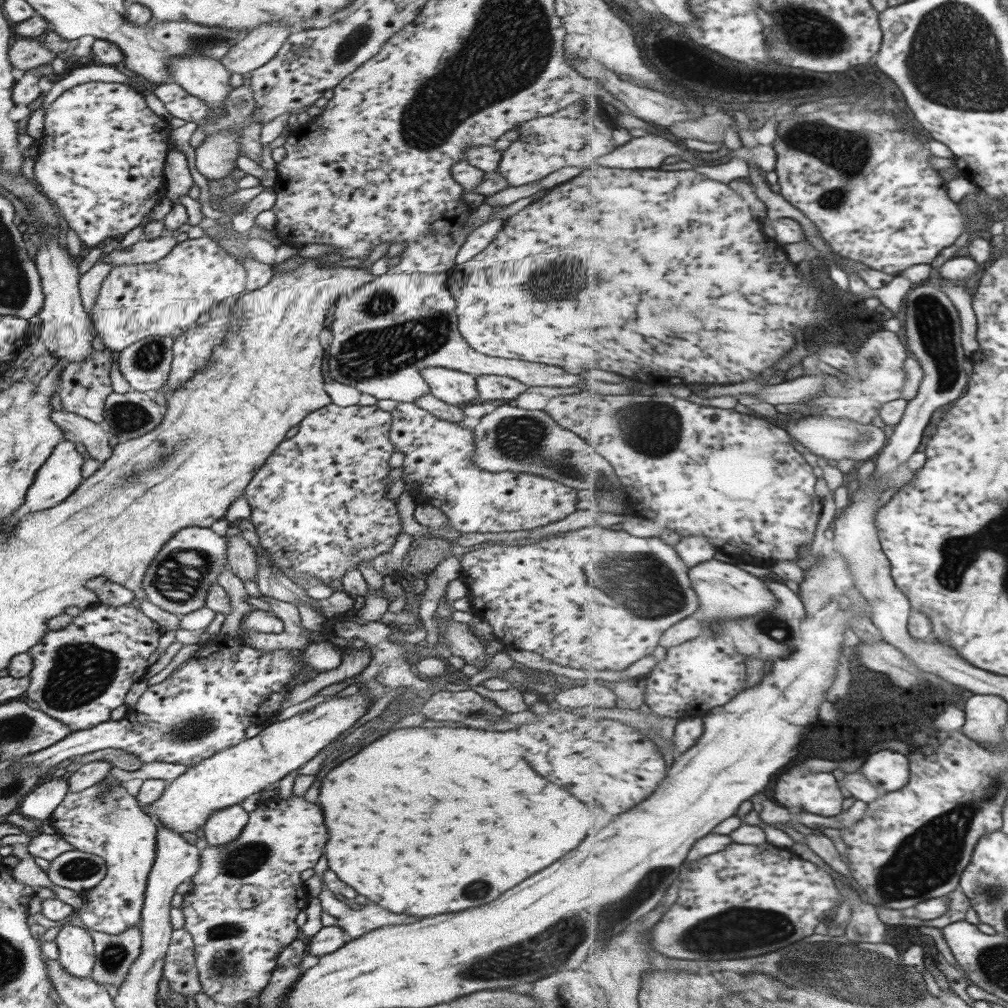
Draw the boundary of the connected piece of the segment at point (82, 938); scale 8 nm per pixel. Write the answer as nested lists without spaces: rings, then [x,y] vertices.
[[[65,923],[59,928],[54,941],[58,948],[57,962],[61,968],[73,978],[89,978],[95,956],[87,930]]]

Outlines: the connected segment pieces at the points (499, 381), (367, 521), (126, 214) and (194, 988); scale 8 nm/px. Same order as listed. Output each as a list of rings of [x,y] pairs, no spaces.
[[[482,374],[474,377],[477,396],[485,402],[495,400],[511,400],[523,391],[529,390],[526,384],[521,384],[511,377]]]
[[[333,403],[322,406],[313,412],[307,413],[307,416],[297,425],[297,433],[289,438],[281,441],[275,447],[265,462],[255,471],[255,475],[243,490],[243,498],[250,508],[249,522],[252,524],[257,538],[259,538],[259,546],[263,548],[265,558],[269,560],[270,565],[278,568],[285,576],[291,580],[295,575],[307,573],[318,578],[323,584],[328,584],[329,580],[339,580],[347,572],[347,570],[358,569],[358,566],[364,562],[372,562],[372,560],[389,552],[395,544],[397,533],[401,532],[401,523],[397,514],[396,500],[386,499],[385,495],[391,485],[389,485],[389,471],[393,468],[387,465],[387,460],[393,454],[393,445],[388,439],[388,430],[390,425],[390,412],[379,409],[376,405],[371,406],[335,406]]]
[[[87,82],[72,86],[69,90],[62,92],[45,110],[43,115],[43,132],[41,136],[41,146],[38,146],[38,155],[34,159],[33,176],[37,186],[41,188],[47,198],[55,202],[60,213],[63,214],[68,228],[78,236],[81,243],[88,247],[102,246],[108,237],[113,239],[118,235],[124,235],[128,230],[135,228],[138,224],[148,223],[146,214],[151,210],[155,202],[159,202],[164,197],[164,160],[168,153],[168,138],[172,129],[169,122],[156,116],[145,103],[143,95],[135,91],[129,84],[109,83],[109,82]]]
[[[173,929],[162,967],[169,989],[190,1000],[200,990],[192,944],[186,930]]]

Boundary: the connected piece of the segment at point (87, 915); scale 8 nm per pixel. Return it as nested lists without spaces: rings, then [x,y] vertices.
[[[102,779],[79,792],[67,791],[63,800],[47,818],[54,828],[55,834],[60,835],[67,844],[71,844],[79,852],[99,856],[106,864],[106,875],[103,880],[93,888],[79,893],[82,903],[75,912],[78,914],[81,924],[84,924],[85,928],[89,928],[89,930],[114,935],[123,929],[137,927],[140,922],[146,878],[155,858],[156,825],[155,821],[143,812],[142,806],[137,806],[137,804],[136,798],[125,791],[121,782],[112,783]]]

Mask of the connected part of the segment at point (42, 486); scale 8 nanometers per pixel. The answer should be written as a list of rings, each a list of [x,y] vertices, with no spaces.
[[[59,441],[45,462],[35,472],[35,478],[31,481],[31,486],[27,488],[25,504],[23,504],[24,512],[41,512],[47,508],[54,508],[61,504],[63,499],[67,499],[67,496],[70,496],[71,492],[74,492],[82,481],[79,471],[83,461],[78,446],[69,441]]]

